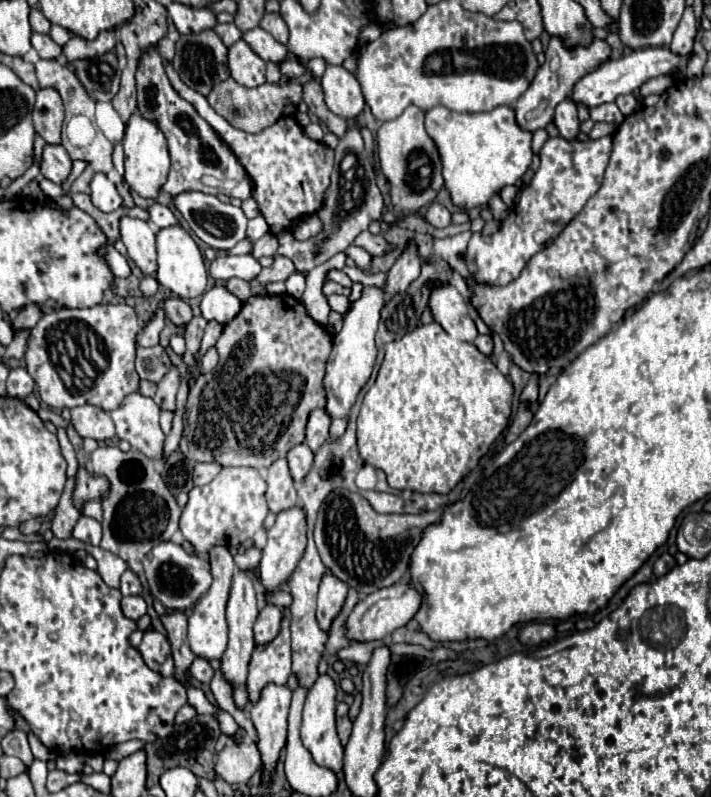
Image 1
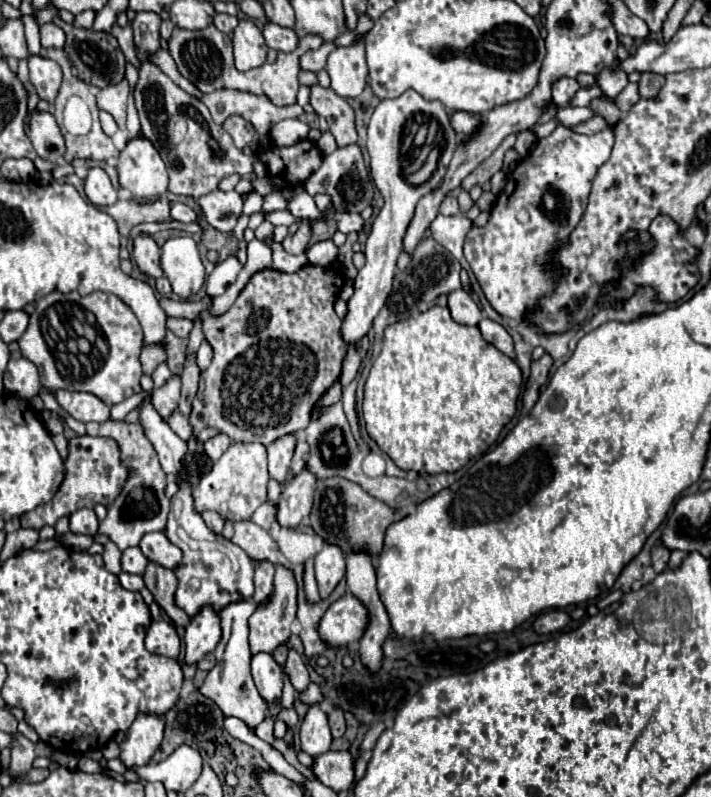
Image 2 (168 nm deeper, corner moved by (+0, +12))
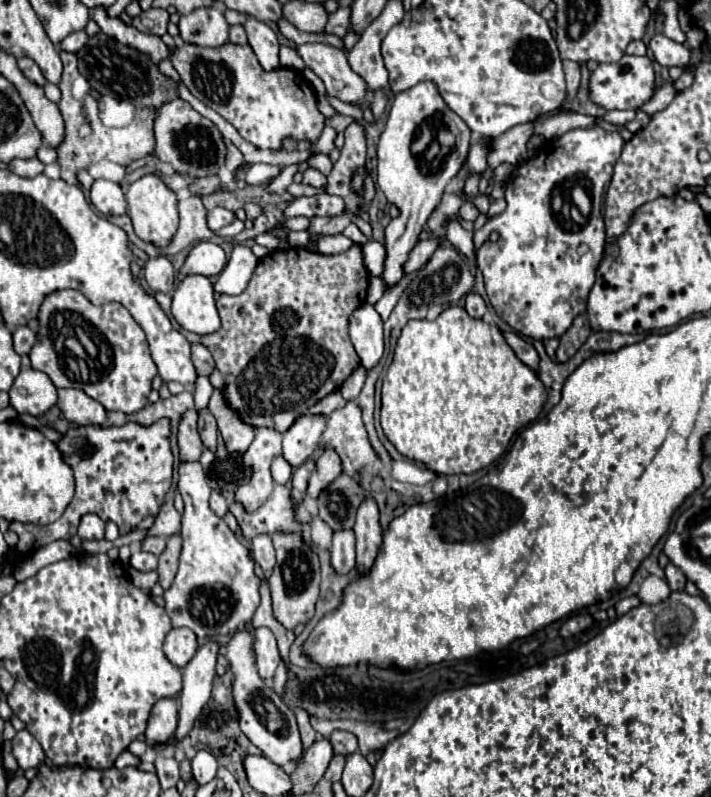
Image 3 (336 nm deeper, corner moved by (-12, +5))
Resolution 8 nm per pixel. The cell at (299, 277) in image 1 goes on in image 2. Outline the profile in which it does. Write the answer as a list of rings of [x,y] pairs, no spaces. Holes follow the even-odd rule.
[[[268,238],[266,242],[268,242],[268,244],[272,246],[272,250],[274,250],[274,256],[272,256],[272,258],[274,258],[274,262],[272,262],[272,268],[274,268],[274,270],[280,270],[280,272],[292,274],[292,272],[298,272],[300,268],[304,268],[304,266],[308,264],[306,254],[292,256],[292,254],[286,254],[286,252],[282,250],[280,244],[272,242],[272,238]]]

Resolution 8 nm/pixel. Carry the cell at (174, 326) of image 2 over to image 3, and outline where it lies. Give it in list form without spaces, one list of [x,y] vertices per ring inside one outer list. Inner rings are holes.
[[[192,345],[192,361],[194,361],[194,367],[196,367],[198,375],[204,375],[204,377],[212,375],[212,371],[214,371],[214,359],[206,351],[206,347]]]

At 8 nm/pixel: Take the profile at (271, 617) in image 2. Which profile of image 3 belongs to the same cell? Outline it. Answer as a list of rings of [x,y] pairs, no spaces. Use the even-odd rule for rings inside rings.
[[[272,533],[274,549],[276,549],[276,567],[270,573],[270,591],[276,619],[286,627],[294,629],[298,623],[308,623],[314,615],[314,605],[320,589],[320,561],[316,551],[302,539],[300,533]]]

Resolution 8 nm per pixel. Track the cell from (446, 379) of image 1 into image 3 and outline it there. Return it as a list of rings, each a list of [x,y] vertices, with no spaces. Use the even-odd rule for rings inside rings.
[[[448,307],[444,309],[434,321],[428,319],[412,319],[406,323],[406,327],[402,329],[402,335],[396,343],[396,351],[394,351],[394,359],[388,367],[388,373],[384,377],[382,383],[382,411],[380,411],[380,421],[382,421],[382,429],[386,433],[386,437],[390,439],[390,443],[408,459],[412,461],[420,461],[424,463],[428,469],[432,469],[438,475],[456,475],[456,473],[474,473],[478,469],[488,467],[490,463],[494,463],[508,447],[510,439],[514,437],[514,433],[528,425],[530,421],[534,421],[538,417],[538,413],[542,411],[546,403],[546,389],[542,385],[542,381],[538,379],[538,375],[526,367],[516,353],[512,351],[512,347],[506,343],[502,331],[496,325],[490,325],[482,319],[474,319],[466,313],[464,307]]]

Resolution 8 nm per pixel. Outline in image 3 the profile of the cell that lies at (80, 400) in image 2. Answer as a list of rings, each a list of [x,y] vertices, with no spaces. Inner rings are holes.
[[[58,389],[58,407],[74,425],[104,425],[106,409],[82,389]]]

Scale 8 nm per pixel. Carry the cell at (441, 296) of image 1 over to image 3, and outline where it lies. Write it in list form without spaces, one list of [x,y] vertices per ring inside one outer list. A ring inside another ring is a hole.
[[[468,293],[468,295],[466,295],[466,311],[468,311],[470,317],[482,319],[484,313],[486,313],[486,303],[484,303],[484,299],[482,299],[478,293]]]

